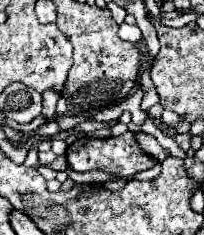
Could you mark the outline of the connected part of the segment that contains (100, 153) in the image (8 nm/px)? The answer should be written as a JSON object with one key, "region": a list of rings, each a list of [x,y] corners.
{"region":[[[123,133],[121,137],[107,137],[107,139],[95,139],[95,137],[83,137],[77,139],[67,147],[67,163],[73,171],[91,171],[91,169],[105,169],[119,177],[131,177],[139,171],[147,171],[155,165],[155,159],[151,155],[145,155],[135,141],[133,133]]]}

